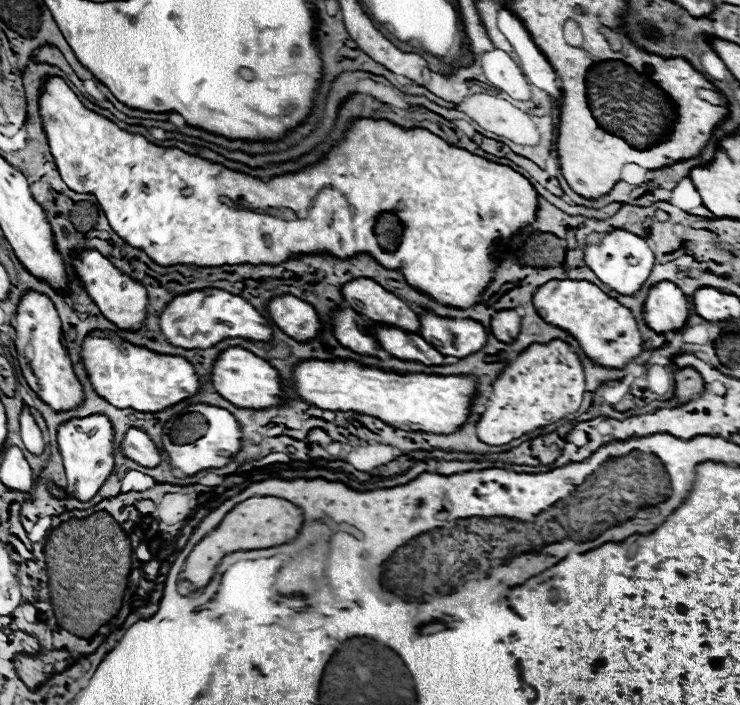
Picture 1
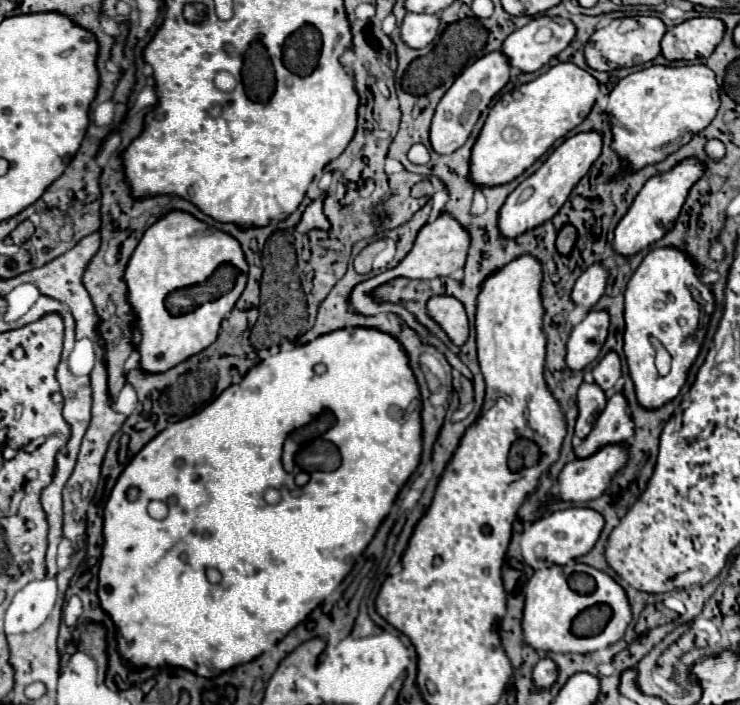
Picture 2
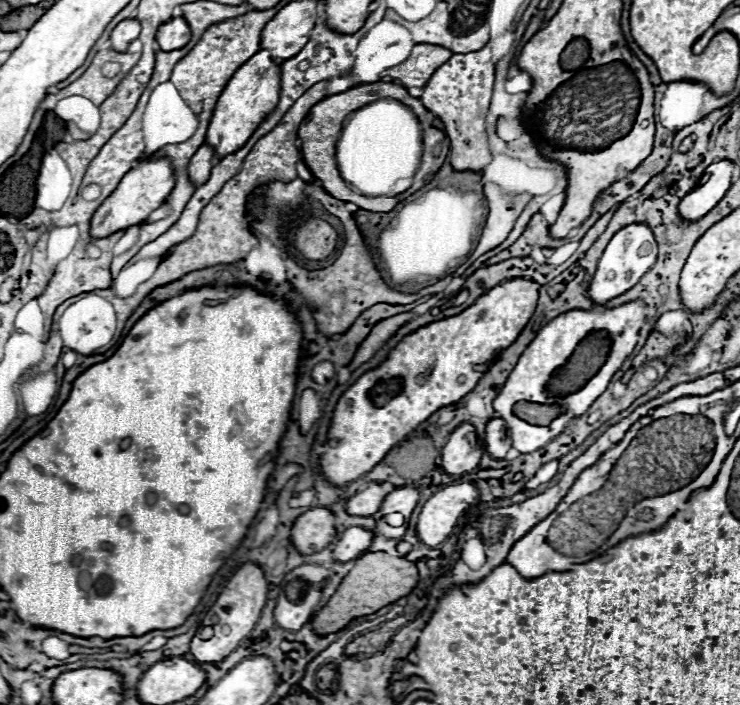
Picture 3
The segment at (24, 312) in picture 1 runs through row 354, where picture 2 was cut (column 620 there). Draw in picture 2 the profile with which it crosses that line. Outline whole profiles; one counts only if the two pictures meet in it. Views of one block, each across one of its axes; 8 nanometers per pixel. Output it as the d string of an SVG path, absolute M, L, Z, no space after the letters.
M640 16L640 18L634 18L634 22L638 22L640 26L626 32L626 34L618 30L620 24L622 24L622 18L612 20L610 26L596 30L590 36L590 40L586 42L586 46L584 46L586 64L592 70L612 72L612 70L618 70L618 68L630 68L630 66L638 66L638 64L646 64L646 62L654 60L660 54L660 40L662 40L662 36L666 32L664 22L660 18L656 18L656 16Z

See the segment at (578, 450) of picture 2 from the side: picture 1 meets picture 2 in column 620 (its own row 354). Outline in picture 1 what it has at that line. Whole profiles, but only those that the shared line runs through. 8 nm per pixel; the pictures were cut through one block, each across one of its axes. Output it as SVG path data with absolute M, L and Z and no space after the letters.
M372 322L372 330L380 346L396 358L416 360L422 364L444 364L444 354L440 354L430 342L424 342L420 334L400 330L396 326L386 326Z

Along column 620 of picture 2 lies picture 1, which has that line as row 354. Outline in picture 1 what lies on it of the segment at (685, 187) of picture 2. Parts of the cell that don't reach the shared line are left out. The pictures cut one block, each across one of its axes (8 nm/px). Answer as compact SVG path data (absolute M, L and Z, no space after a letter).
M234 346L234 348L226 348L220 352L220 356L216 358L212 372L210 372L210 380L212 386L216 388L216 392L226 398L228 402L240 406L240 408L270 408L280 404L280 396L282 396L282 384L280 384L280 376L278 372L262 358L258 358L256 354Z

